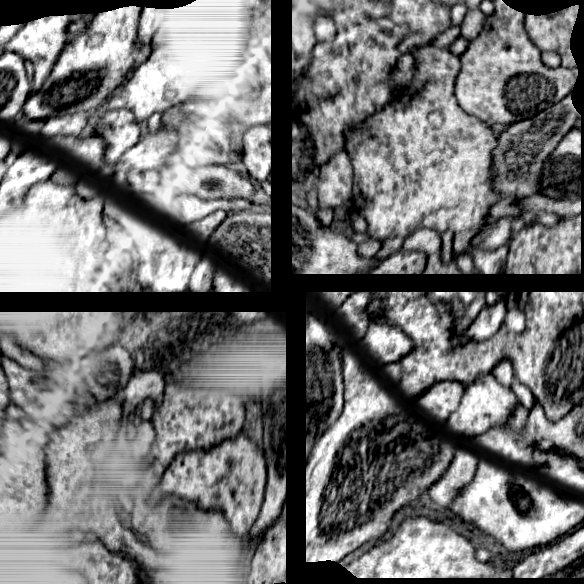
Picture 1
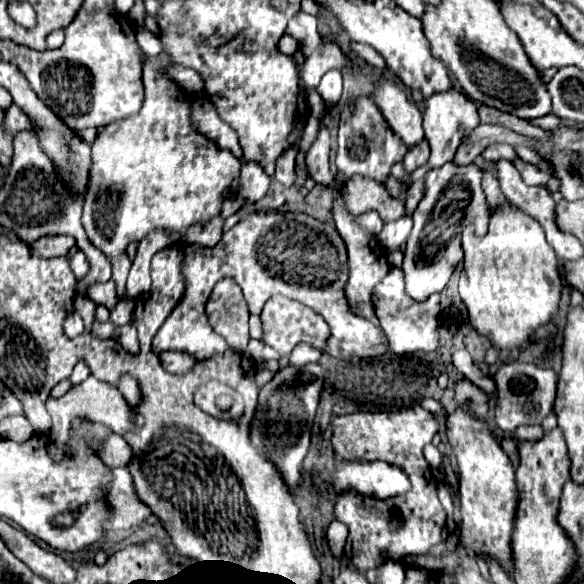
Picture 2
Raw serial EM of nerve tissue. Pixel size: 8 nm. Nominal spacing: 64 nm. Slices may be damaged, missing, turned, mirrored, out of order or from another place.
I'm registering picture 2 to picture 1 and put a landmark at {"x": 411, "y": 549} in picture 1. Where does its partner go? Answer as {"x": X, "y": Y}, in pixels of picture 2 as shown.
{"x": 160, "y": 558}

